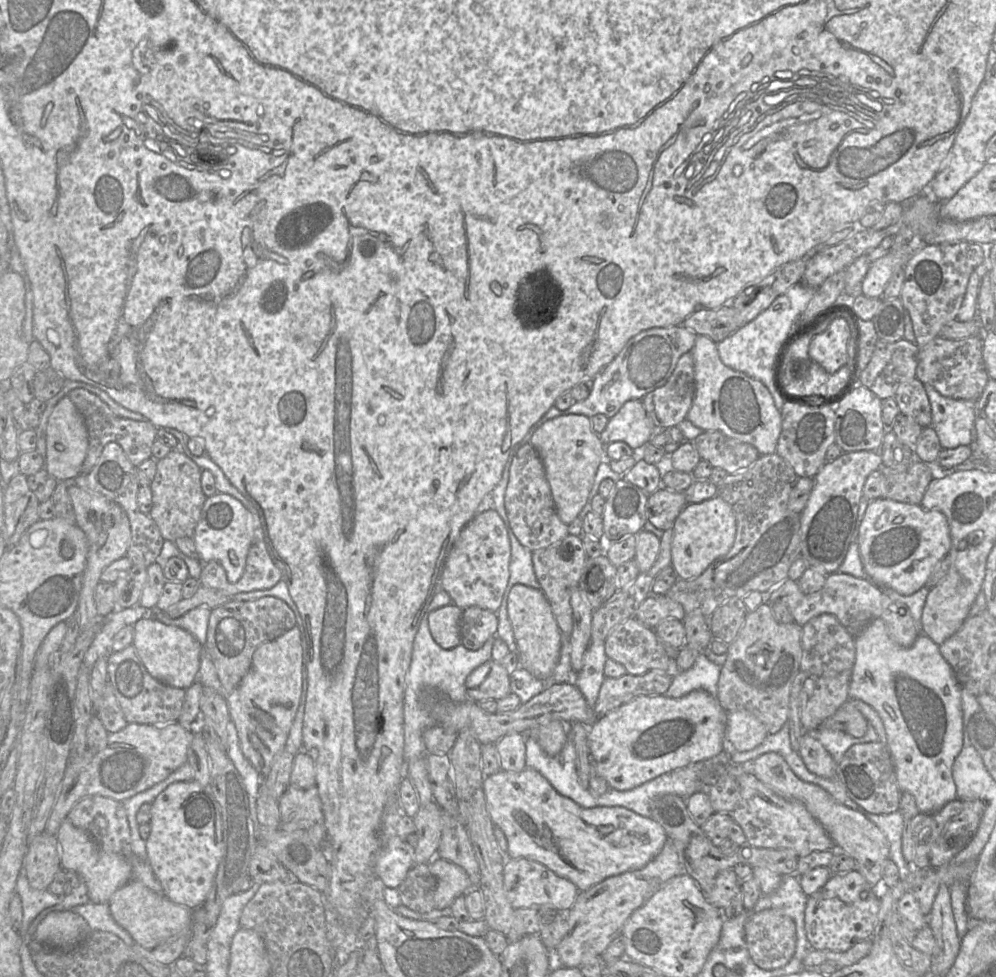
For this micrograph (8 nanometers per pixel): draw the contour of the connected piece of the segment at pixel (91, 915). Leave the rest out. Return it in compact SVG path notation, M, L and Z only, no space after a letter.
M89 901L84 905L74 907L71 912L80 915L91 931L110 932L129 946L135 944L131 935L114 920L107 904L95 904Z

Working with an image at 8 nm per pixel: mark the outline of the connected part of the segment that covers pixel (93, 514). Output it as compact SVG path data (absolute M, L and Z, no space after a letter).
M70 486L68 494L73 504L76 525L83 531L88 541L88 554L84 580L79 599L80 626L82 631L89 628L98 628L103 625L95 605L94 594L97 585L101 582L103 570L114 561L126 557L131 542L131 527L125 511L116 503L103 495L88 492L77 486Z

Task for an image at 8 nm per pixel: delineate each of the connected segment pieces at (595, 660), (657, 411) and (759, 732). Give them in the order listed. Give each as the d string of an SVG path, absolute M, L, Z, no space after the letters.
M591 640L583 657L583 667L578 673L573 673L573 684L581 691L590 705L593 705L605 679L604 666L607 660L604 640Z
M688 352L679 358L666 384L646 394L641 402L656 428L668 428L687 419L694 393L694 360Z
M743 710L727 713L725 741L728 750L752 750L762 743L767 734L764 725L751 713Z

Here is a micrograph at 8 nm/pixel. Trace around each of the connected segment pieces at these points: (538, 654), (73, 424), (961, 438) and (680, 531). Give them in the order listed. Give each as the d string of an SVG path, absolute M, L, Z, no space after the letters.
M523 584L513 585L507 596L507 614L521 666L537 679L548 680L559 659L561 632L543 591Z
M65 396L54 407L46 427L44 469L58 481L74 480L81 473L89 446L84 419L75 404Z
M924 384L924 387L931 405L931 427L937 433L942 448L971 446L975 439L975 401L945 397L929 384Z
M720 496L699 502L688 503L677 516L671 541L671 565L680 579L698 577L718 557L732 547L737 524L734 511Z

